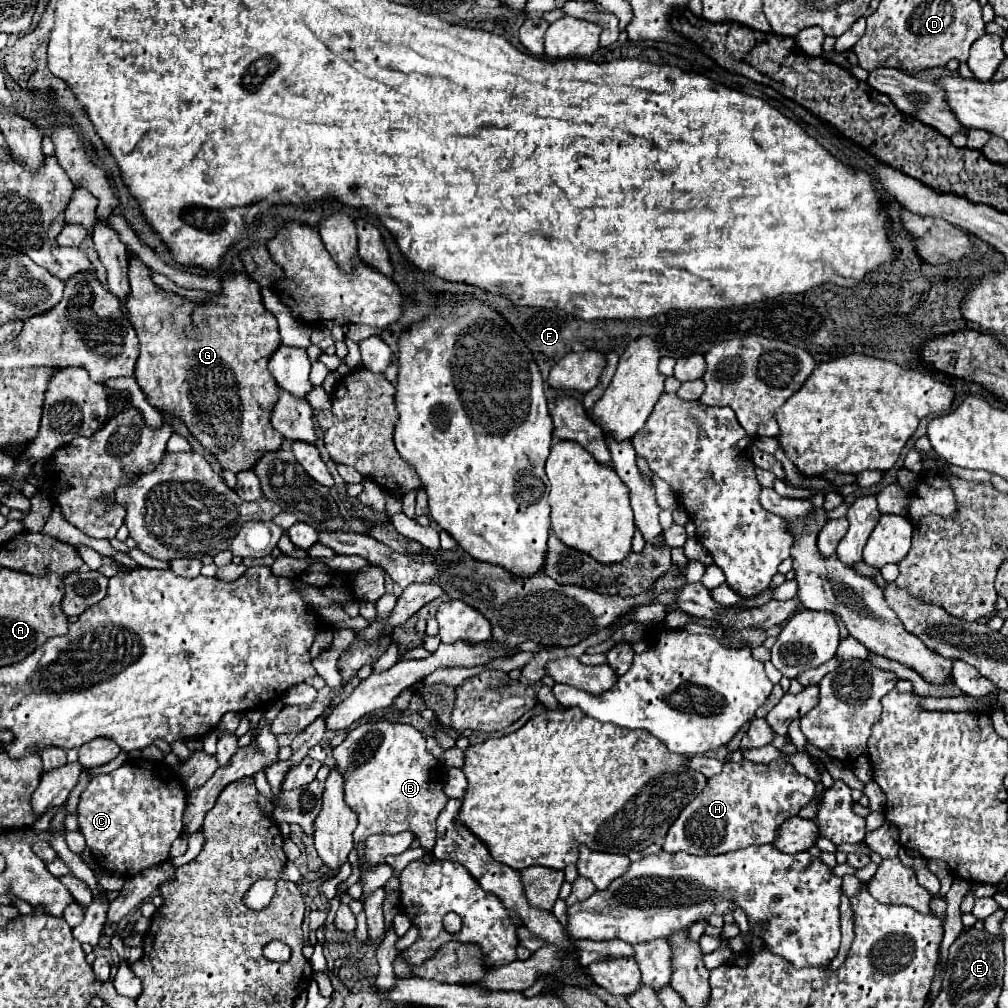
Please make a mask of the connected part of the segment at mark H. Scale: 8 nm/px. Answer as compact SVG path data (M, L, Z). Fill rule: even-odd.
M750 760L742 762L726 762L724 770L708 780L704 792L700 792L682 812L680 818L668 830L668 838L664 840L666 852L688 852L696 856L704 854L724 854L730 850L740 850L752 844L770 844L776 836L776 828L790 816L796 816L802 806L806 806L814 798L814 782L802 774L798 774L784 760L774 760L770 764L754 764Z

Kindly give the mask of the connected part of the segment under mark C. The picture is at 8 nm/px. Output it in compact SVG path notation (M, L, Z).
M140 758L124 762L110 774L96 774L80 796L76 816L96 862L104 870L114 870L128 878L168 860L170 846L184 828L184 810L186 790L174 770L164 762Z

